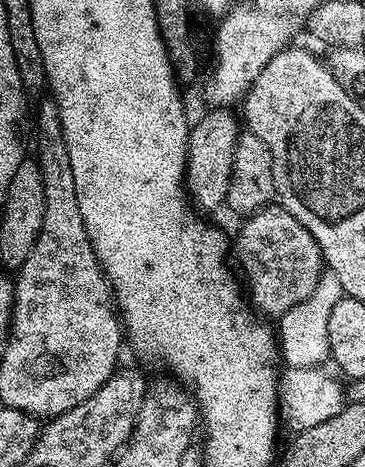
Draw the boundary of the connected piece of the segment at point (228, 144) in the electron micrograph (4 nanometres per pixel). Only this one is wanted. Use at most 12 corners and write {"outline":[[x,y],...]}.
{"outline":[[212,108],[188,129],[191,203],[228,199],[241,121]]}

